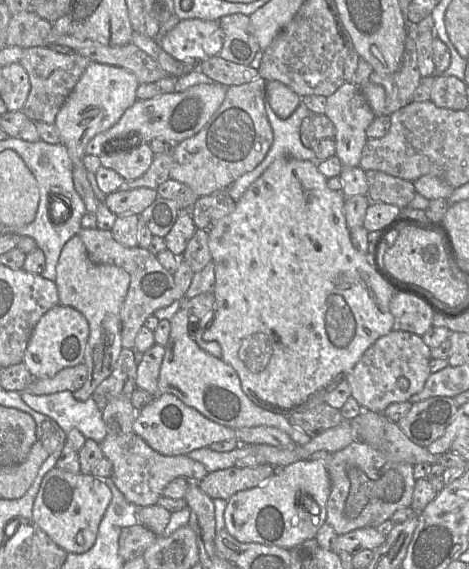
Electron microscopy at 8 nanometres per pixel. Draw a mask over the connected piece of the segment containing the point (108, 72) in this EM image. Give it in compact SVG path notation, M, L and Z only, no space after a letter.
M91 62L56 115L53 125L58 130L60 142L67 148L72 161L74 188L83 200L87 212L96 213L99 200L87 179L87 170L83 164L86 145L97 134L115 125L125 111L137 101L138 86L137 78L129 71L112 65Z

